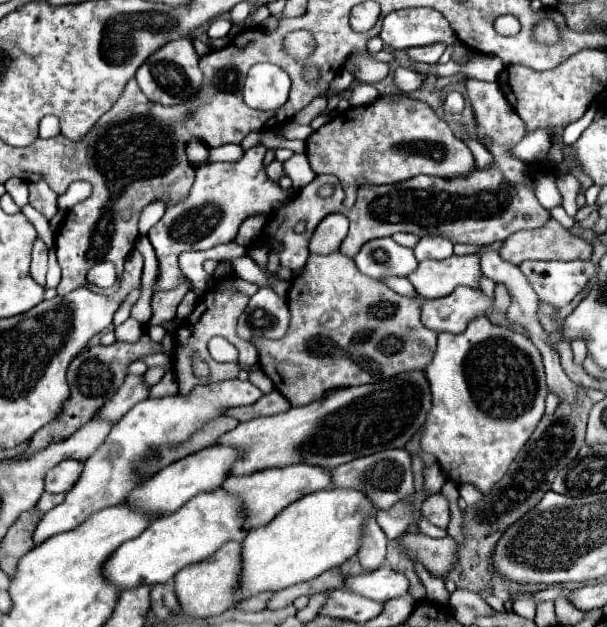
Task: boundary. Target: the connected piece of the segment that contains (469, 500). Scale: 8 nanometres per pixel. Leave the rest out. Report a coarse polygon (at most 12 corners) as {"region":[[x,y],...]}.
{"region":[[459,486],[460,497],[473,507],[482,497],[475,486]]}

